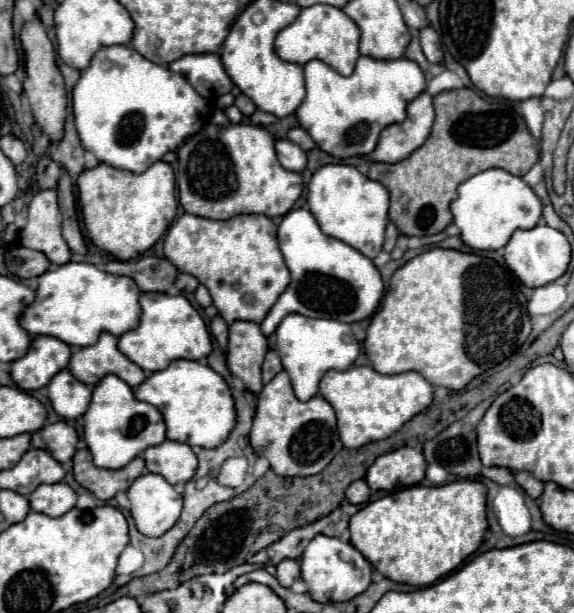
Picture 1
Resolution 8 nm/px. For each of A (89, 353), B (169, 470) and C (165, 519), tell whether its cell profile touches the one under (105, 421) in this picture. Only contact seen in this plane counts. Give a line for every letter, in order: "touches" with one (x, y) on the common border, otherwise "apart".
A: touches (117, 377)
B: touches (152, 445)
C: apart

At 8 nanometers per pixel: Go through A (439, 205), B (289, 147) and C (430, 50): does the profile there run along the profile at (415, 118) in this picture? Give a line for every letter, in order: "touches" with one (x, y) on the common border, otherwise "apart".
A: touches (414, 149)
B: apart
C: apart

